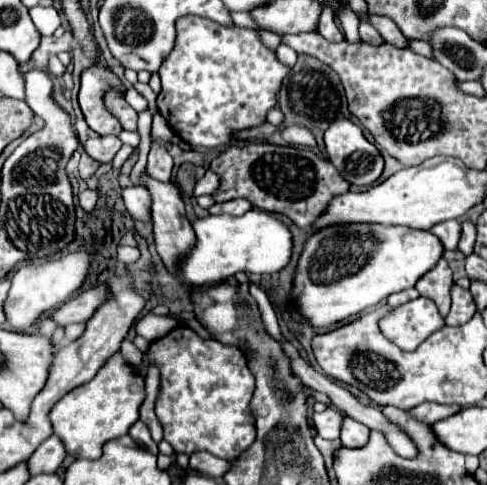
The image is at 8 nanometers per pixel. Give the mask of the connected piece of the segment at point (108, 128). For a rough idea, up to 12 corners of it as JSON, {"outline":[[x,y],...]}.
{"outline":[[96,64],[82,72],[80,108],[100,136],[122,132],[104,104],[110,88],[126,92],[112,70]]}

